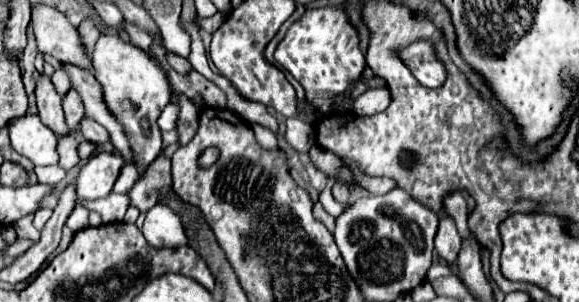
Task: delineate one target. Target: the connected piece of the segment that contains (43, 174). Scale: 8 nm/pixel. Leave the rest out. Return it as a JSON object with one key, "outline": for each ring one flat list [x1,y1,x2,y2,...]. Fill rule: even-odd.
{"outline":[[37,166,34,168,39,183,54,186,58,184,64,176,66,170,62,170,60,166]]}

